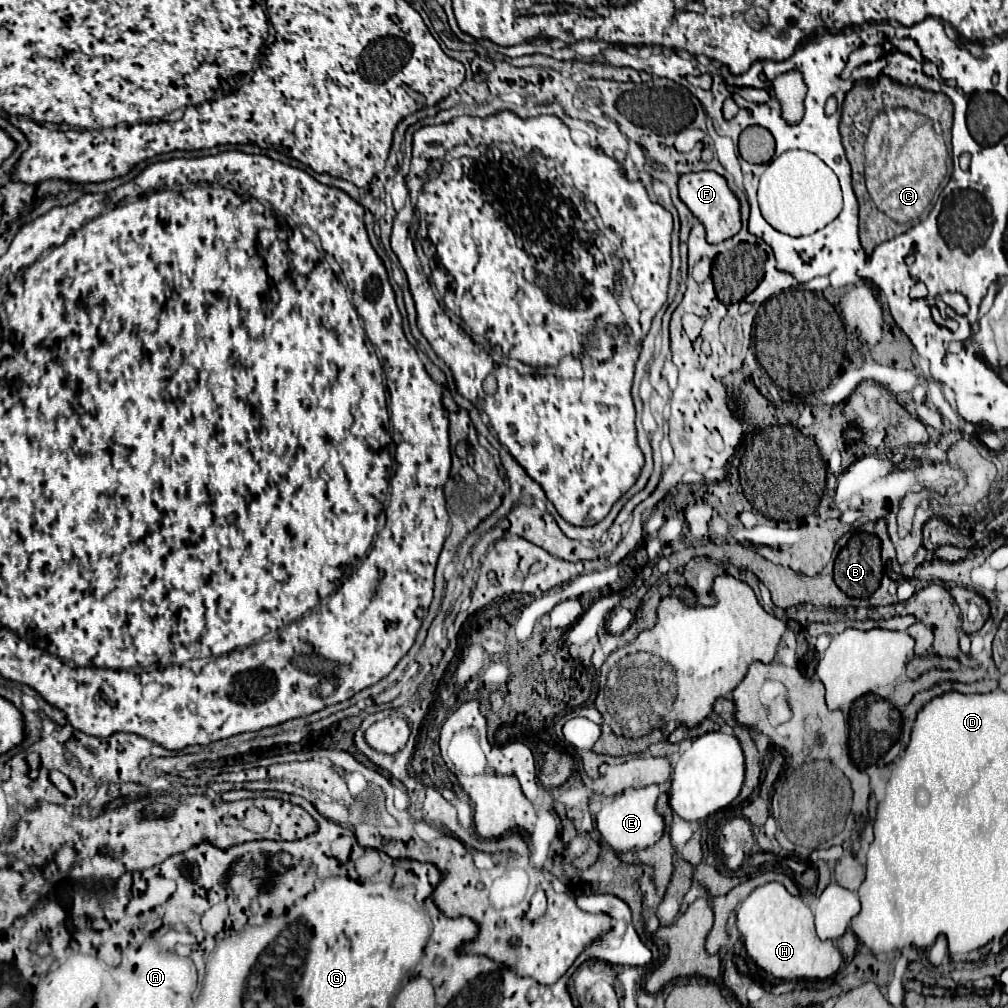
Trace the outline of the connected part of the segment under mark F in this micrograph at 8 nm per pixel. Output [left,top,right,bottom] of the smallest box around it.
[677,172,741,244]

